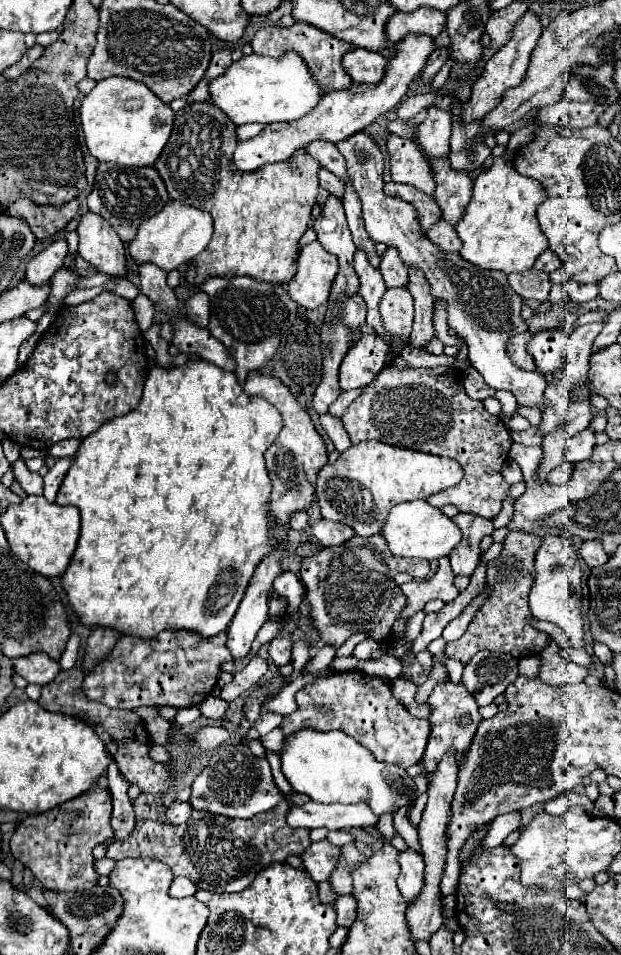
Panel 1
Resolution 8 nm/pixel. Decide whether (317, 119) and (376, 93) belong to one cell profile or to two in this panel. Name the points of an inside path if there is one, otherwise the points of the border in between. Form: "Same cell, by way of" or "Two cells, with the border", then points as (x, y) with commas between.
Same cell, by way of (347, 109)

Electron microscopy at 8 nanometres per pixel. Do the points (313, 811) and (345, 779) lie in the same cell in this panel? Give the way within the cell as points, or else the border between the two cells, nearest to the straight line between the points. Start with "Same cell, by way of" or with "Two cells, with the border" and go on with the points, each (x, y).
Two cells, with the border (311, 801), (324, 804), (341, 802), (347, 805), (363, 801), (363, 803), (368, 803), (374, 814), (379, 817)

